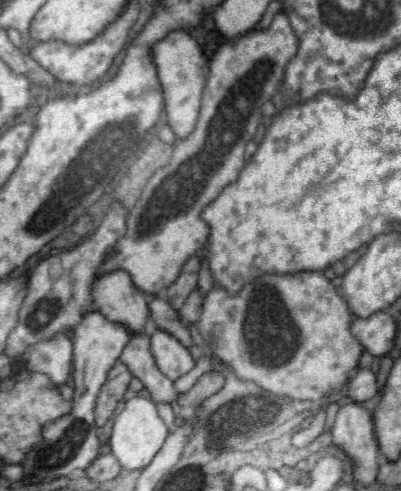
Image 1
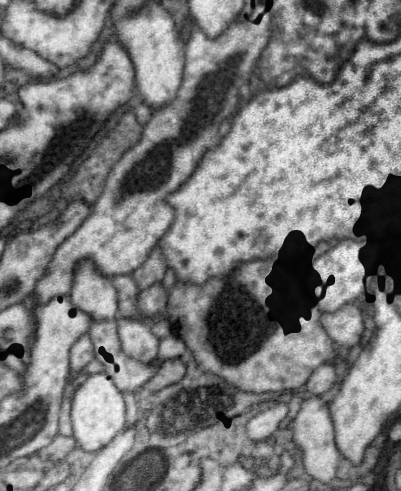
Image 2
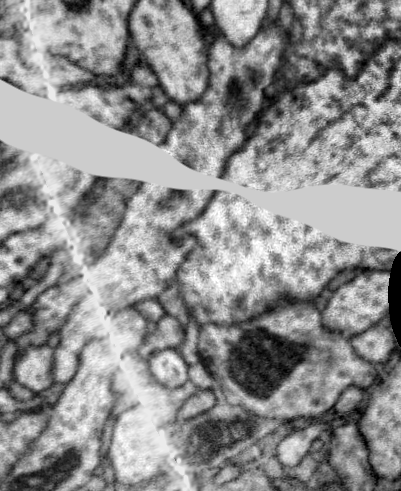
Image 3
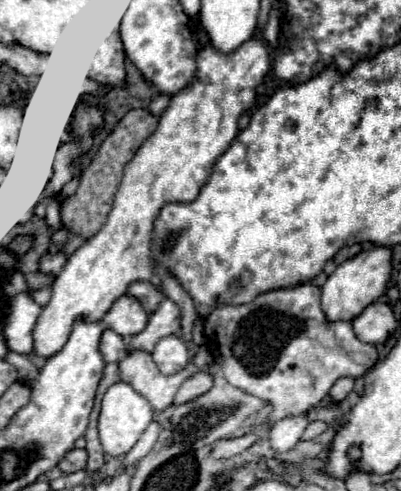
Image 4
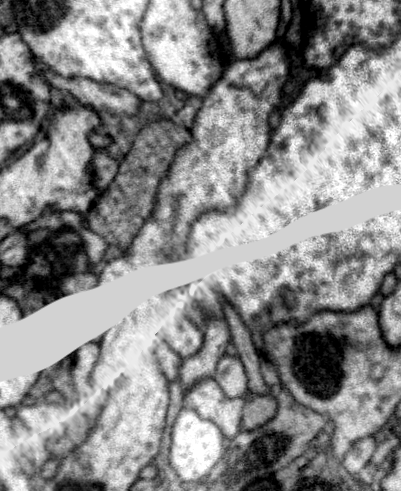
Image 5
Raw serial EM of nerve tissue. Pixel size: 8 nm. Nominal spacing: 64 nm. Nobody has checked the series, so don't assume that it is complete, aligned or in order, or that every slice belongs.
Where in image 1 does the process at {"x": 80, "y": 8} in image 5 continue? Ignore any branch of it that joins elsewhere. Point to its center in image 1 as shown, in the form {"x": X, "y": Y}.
{"x": 81, "y": 66}

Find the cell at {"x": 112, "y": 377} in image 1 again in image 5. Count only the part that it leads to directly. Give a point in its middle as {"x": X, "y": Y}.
{"x": 170, "y": 363}

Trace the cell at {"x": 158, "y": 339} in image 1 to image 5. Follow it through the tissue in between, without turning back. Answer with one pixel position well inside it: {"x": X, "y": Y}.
{"x": 230, "y": 374}

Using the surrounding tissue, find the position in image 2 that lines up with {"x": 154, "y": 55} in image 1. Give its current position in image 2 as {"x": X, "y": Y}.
{"x": 132, "y": 35}

